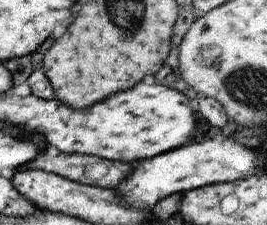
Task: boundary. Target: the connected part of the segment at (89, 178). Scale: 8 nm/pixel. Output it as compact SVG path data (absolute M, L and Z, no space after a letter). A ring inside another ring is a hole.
M48 145L42 157L34 157L34 161L28 161L26 165L18 167L18 171L22 169L40 169L70 179L72 183L114 191L114 187L120 185L120 181L132 173L134 165L104 161L98 157L62 155L52 145Z

